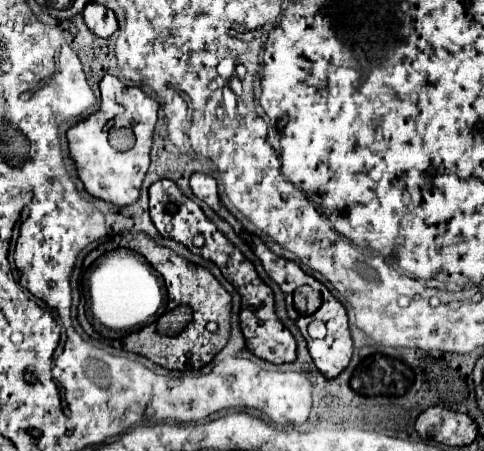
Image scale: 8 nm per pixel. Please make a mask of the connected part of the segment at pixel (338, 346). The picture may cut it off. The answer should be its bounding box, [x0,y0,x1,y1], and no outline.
[296,290,352,378]

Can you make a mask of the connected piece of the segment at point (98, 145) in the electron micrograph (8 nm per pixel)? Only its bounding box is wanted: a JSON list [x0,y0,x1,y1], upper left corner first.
[66,74,158,206]

